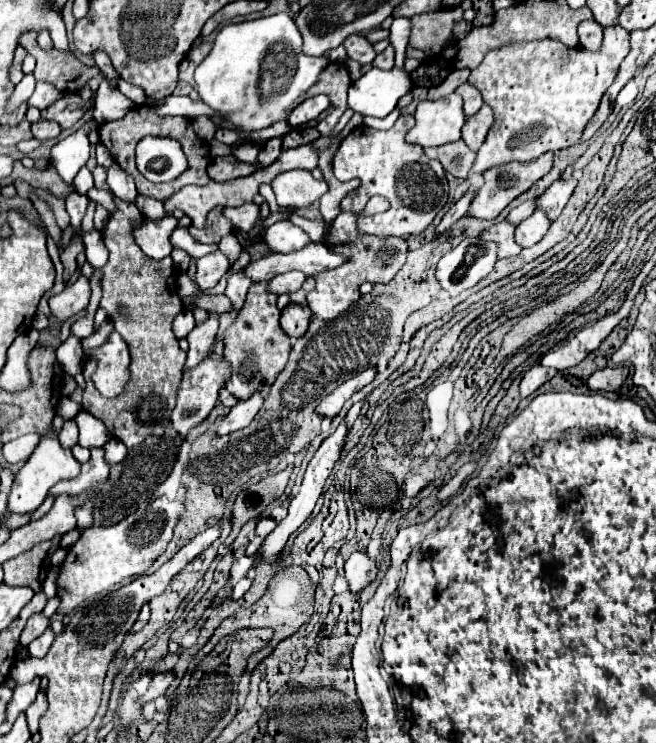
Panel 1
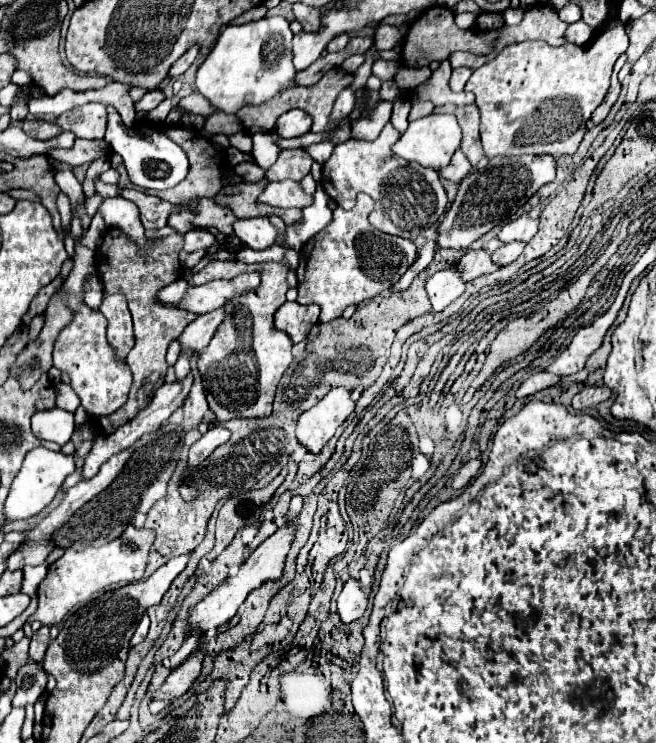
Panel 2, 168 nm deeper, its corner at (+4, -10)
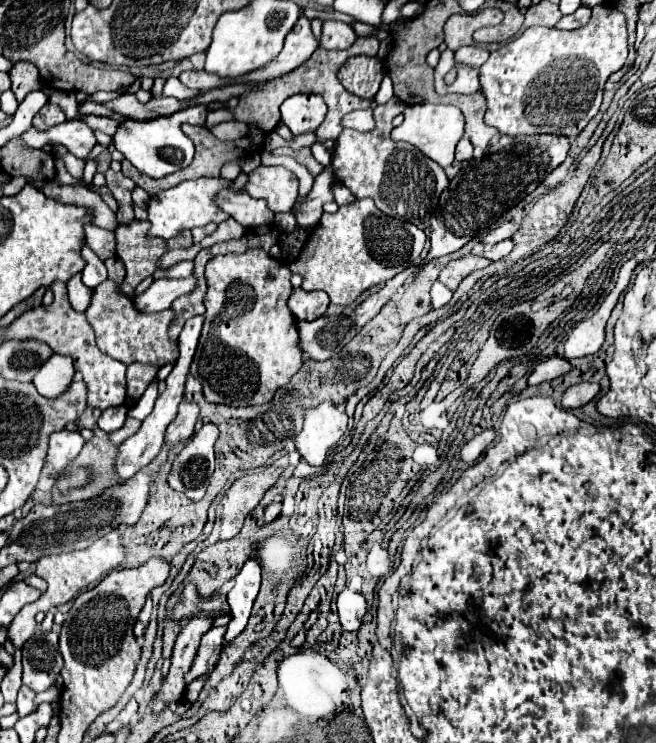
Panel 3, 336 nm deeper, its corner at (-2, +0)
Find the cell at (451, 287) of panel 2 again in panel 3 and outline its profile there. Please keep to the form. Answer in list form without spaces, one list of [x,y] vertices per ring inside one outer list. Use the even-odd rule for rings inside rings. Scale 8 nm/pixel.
[[[434,282],[430,296],[432,296],[430,304],[432,304],[432,310],[434,310],[434,308],[442,308],[452,298],[452,292],[446,286],[442,286],[440,282]]]

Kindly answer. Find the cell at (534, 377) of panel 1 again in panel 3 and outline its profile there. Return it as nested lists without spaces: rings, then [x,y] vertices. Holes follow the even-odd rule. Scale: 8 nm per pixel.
[[[552,356],[552,358],[548,358],[548,360],[544,360],[544,362],[540,362],[540,364],[536,366],[536,370],[534,370],[534,372],[530,374],[530,378],[528,378],[528,384],[534,386],[534,384],[542,384],[542,382],[546,382],[546,380],[554,380],[554,378],[566,374],[570,368],[572,368],[572,366],[570,366],[568,360],[558,358],[558,356]]]

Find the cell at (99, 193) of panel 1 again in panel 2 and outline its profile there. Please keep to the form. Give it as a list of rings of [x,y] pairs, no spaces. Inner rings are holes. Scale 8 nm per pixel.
[[[104,198],[98,206],[98,212],[102,214],[106,228],[118,228],[122,230],[132,244],[140,252],[148,252],[158,240],[150,238],[140,222],[140,212],[138,206],[126,198]]]

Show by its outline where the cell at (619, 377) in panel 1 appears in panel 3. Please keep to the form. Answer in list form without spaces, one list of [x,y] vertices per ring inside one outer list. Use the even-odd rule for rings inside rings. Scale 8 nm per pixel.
[[[582,382],[582,384],[574,384],[570,386],[564,396],[562,396],[562,406],[566,410],[574,410],[574,408],[582,408],[584,404],[588,404],[596,394],[600,392],[600,386],[594,382]]]

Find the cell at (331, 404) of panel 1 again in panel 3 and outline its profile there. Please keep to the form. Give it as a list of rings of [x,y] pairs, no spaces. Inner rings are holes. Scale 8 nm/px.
[[[322,402],[318,408],[306,410],[304,428],[294,438],[296,450],[302,460],[310,466],[320,466],[326,458],[326,452],[336,446],[348,428],[348,416],[344,404]]]

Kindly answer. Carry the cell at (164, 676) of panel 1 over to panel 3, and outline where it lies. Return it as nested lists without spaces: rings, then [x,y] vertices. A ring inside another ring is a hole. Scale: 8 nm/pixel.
[[[212,626],[212,630],[208,630],[204,634],[202,644],[200,644],[200,650],[198,650],[198,656],[196,656],[192,668],[186,674],[186,682],[192,682],[198,676],[202,676],[202,674],[206,674],[208,670],[214,668],[214,664],[220,658],[220,652],[222,652],[224,632],[226,632],[226,626],[218,626],[218,628]]]

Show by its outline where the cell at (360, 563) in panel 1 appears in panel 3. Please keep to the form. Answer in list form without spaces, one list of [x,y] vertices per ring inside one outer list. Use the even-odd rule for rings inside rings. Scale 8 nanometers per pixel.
[[[346,588],[344,592],[338,594],[336,606],[338,606],[338,618],[340,618],[342,628],[346,632],[358,632],[360,624],[362,624],[362,618],[366,614],[364,596]]]

